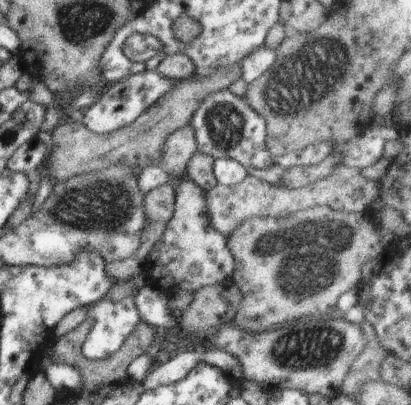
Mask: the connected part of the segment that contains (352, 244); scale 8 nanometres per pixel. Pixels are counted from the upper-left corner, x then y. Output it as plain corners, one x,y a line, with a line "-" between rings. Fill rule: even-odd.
328,205
289,217
245,220
227,237
235,266
233,282
242,296
232,323
244,332
261,333
284,320
328,316
340,295
361,283
363,266
384,252
379,234
380,228
364,213
335,211

